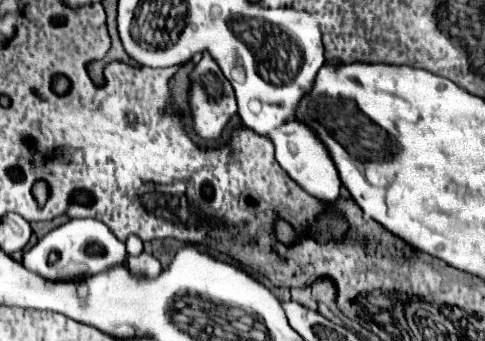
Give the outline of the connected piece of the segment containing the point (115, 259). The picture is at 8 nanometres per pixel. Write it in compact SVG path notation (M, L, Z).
M74 218L58 226L56 230L48 232L32 250L24 252L22 264L28 270L50 280L80 280L80 276L104 272L104 268L112 268L112 264L120 264L124 258L126 258L124 242L120 242L106 224L94 218Z

